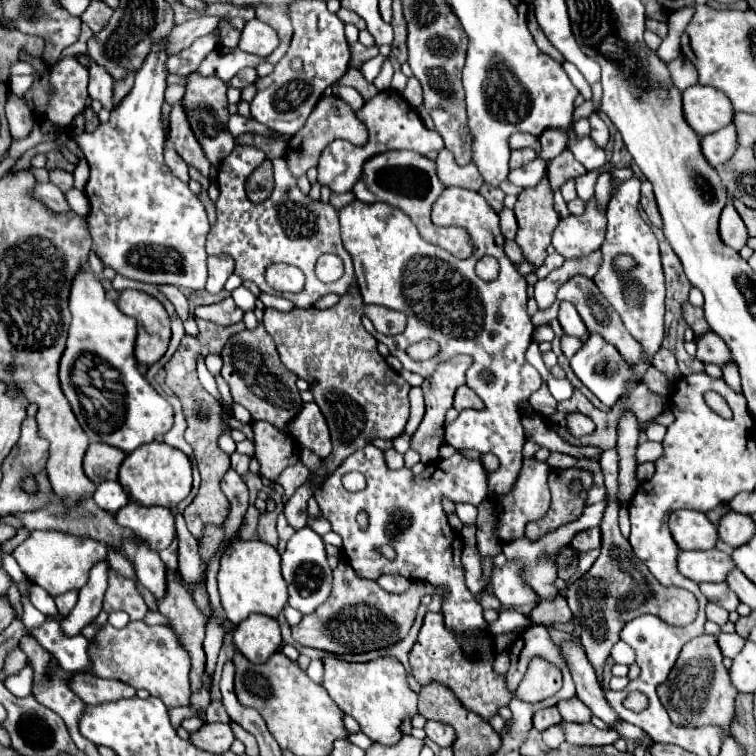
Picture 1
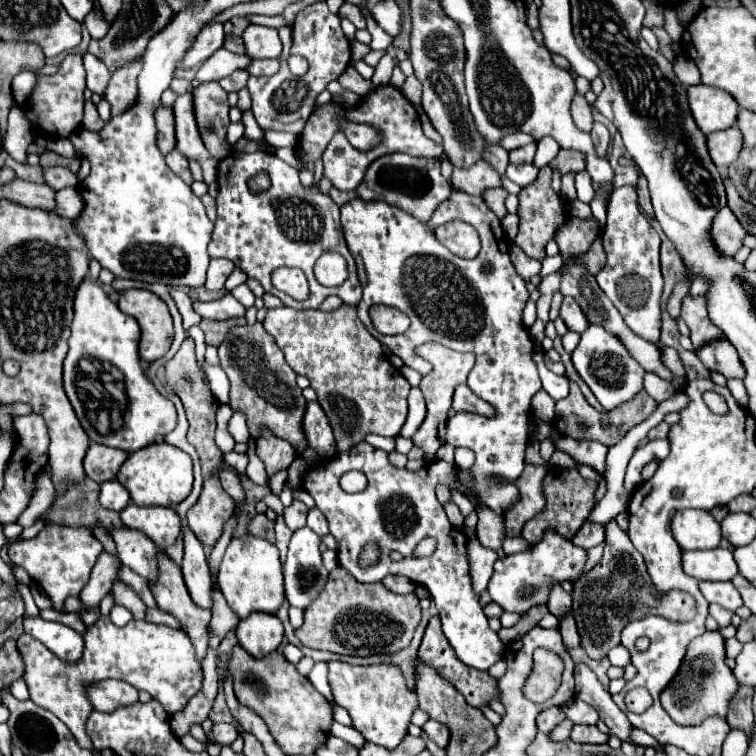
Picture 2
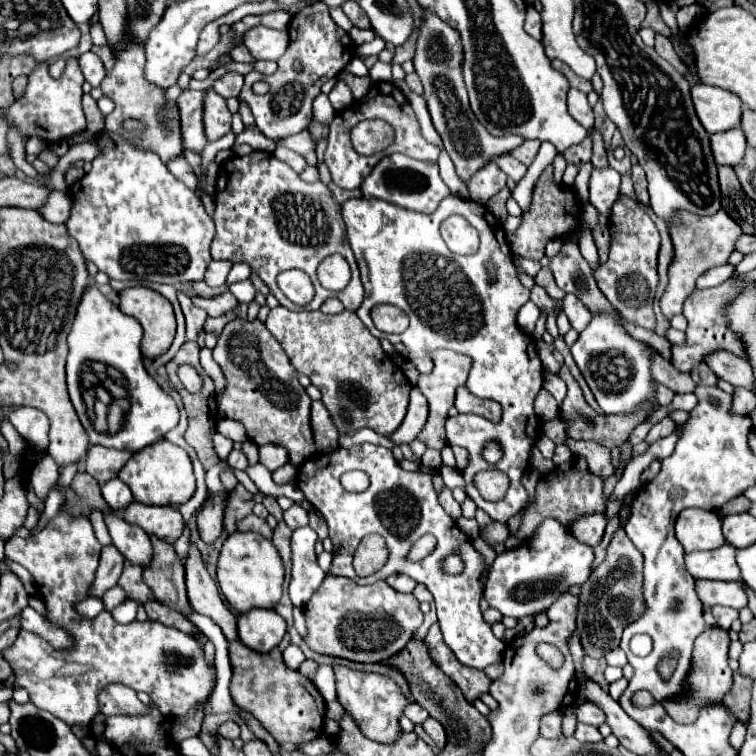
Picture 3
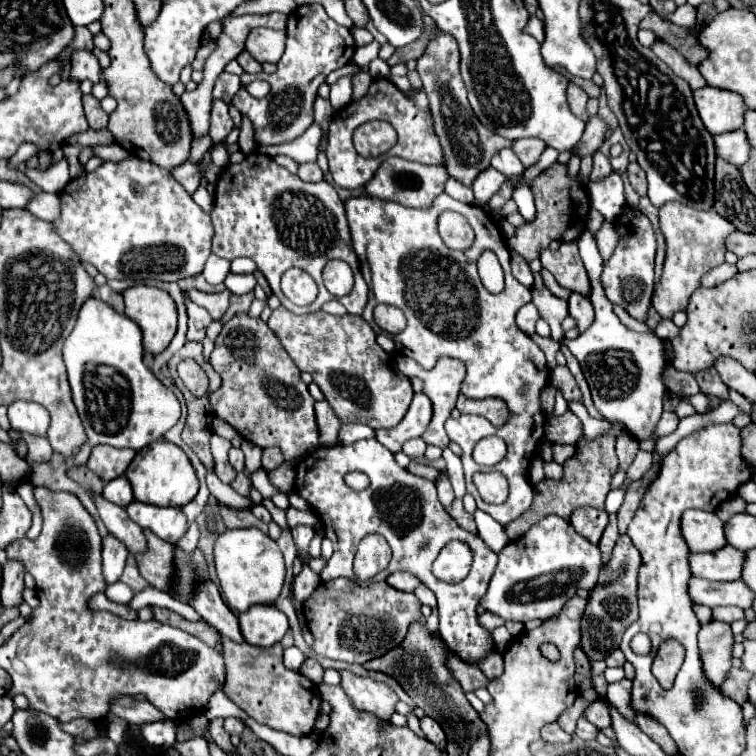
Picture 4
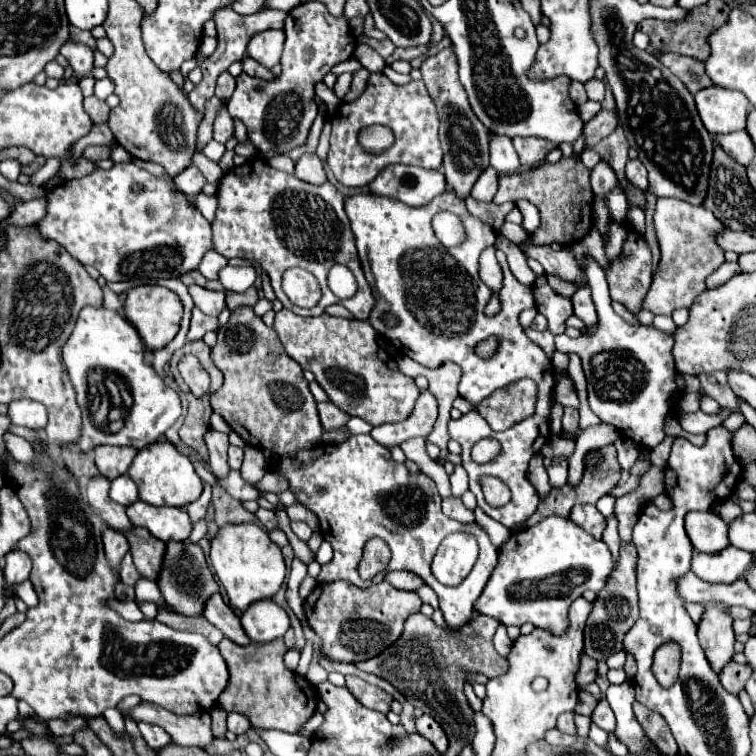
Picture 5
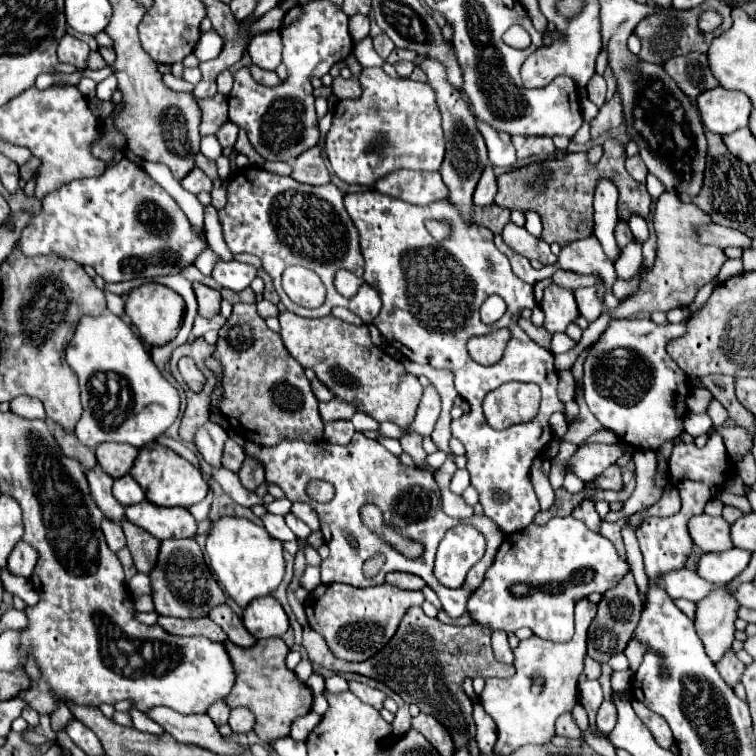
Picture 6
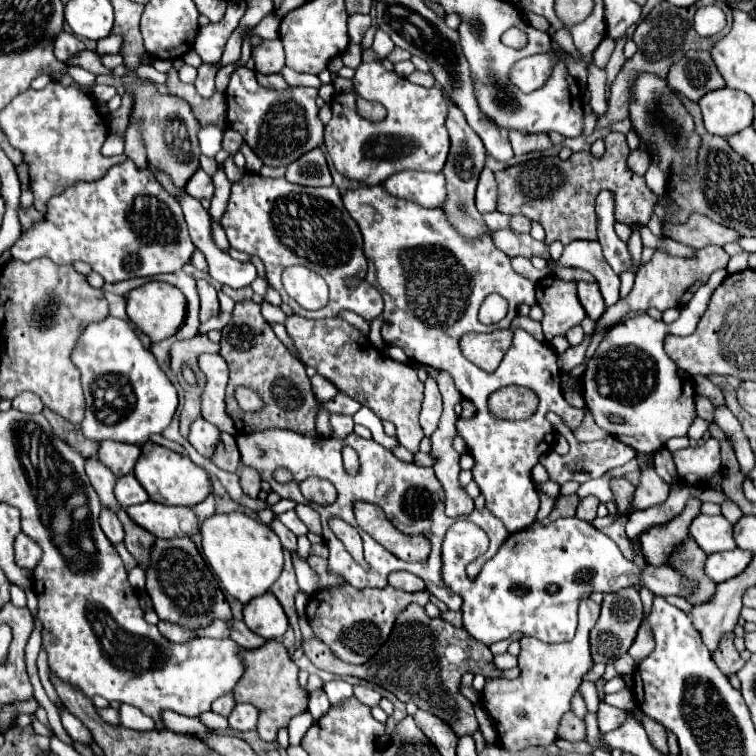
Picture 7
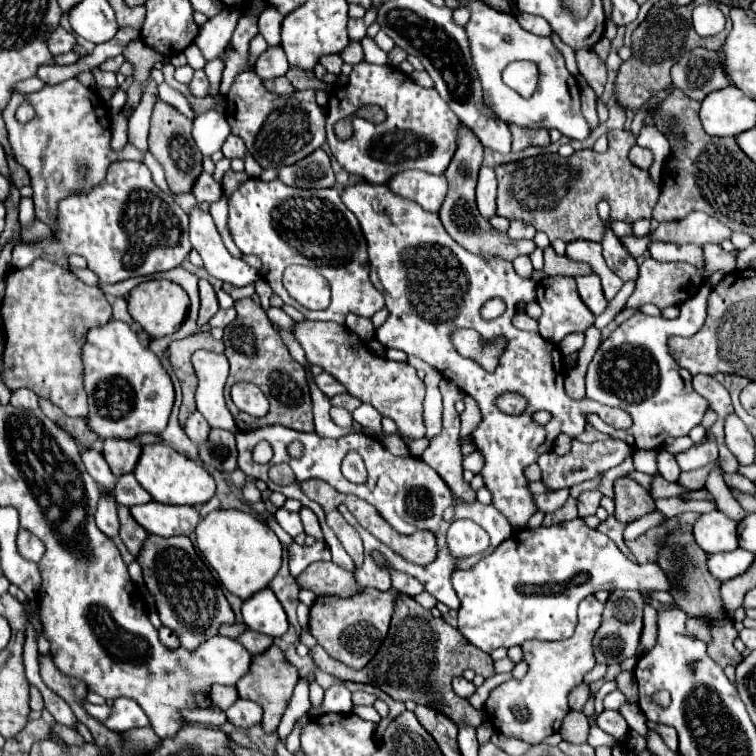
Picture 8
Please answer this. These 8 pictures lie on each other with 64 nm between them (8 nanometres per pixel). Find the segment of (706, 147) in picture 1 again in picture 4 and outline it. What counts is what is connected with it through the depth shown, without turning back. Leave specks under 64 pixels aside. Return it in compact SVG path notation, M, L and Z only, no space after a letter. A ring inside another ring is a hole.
M734 130L728 134L714 136L714 144L716 144L716 154L734 166L742 166L748 160L750 144L746 140L744 130Z

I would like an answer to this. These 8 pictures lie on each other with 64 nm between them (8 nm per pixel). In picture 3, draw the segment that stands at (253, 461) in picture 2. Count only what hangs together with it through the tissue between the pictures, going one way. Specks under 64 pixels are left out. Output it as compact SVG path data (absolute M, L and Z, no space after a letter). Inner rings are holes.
M250 464L250 468L246 470L246 474L252 478L252 482L256 484L256 488L266 494L266 496L276 496L276 484L272 482L272 474L268 470L262 470L262 464Z

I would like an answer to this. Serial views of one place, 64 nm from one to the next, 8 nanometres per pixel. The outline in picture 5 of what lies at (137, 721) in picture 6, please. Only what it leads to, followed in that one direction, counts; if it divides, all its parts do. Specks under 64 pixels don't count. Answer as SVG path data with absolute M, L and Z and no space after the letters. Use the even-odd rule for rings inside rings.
M138 722L138 728L140 728L140 732L142 732L144 740L148 742L148 746L150 746L150 748L154 748L154 750L158 750L158 748L164 748L164 746L172 744L170 734L168 734L164 728L156 726L156 724Z

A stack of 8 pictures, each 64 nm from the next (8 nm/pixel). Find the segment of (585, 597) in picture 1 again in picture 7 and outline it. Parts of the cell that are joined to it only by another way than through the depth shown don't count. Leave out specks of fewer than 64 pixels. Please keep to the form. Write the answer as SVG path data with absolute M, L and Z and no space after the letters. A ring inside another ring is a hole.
M634 586L622 588L618 592L610 592L604 596L602 602L602 612L600 618L596 622L596 626L590 632L590 650L592 650L592 660L594 662L602 662L602 664L610 664L616 658L620 658L622 654L628 652L636 630L640 628L644 614L642 614L642 602L638 596L638 590Z

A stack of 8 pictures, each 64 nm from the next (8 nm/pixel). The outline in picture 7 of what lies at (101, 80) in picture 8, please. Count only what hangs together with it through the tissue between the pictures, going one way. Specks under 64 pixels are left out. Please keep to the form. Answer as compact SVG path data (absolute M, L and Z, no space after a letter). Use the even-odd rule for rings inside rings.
M84 50L80 56L76 56L76 60L68 62L68 64L78 64L78 66L86 68L88 72L92 72L92 74L96 74L96 76L100 76L100 74L110 74L110 72L104 68L104 64L100 62L100 56L96 54L96 50Z

